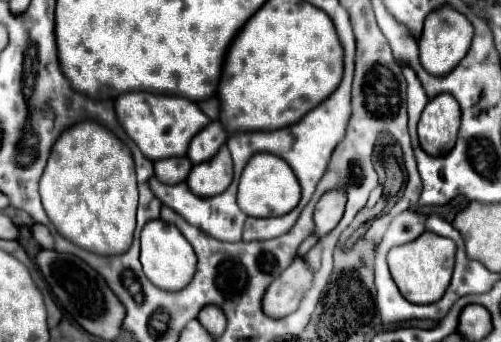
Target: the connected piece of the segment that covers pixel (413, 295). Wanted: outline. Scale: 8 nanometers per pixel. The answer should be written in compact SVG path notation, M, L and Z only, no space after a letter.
M426 231L418 239L390 249L388 267L404 299L408 299L410 303L418 303L418 305L434 303L442 297L446 287L450 285L450 277L454 269L454 255L456 255L454 241Z

